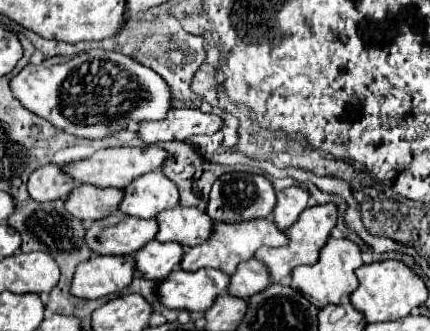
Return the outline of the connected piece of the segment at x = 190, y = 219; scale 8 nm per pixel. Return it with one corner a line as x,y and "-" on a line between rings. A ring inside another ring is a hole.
176,207
166,209
156,215
160,231
156,235
158,241
178,241
182,245
194,247
198,243
208,241
212,233
212,219
196,207
-
174,235
204,235
204,237
174,237

